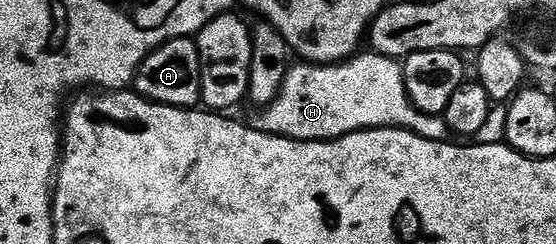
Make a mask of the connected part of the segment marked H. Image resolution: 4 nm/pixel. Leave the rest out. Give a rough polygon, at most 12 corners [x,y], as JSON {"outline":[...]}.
{"outline":[[373,50],[295,63],[252,120],[290,140],[403,128],[446,140],[416,110],[402,64]]}

